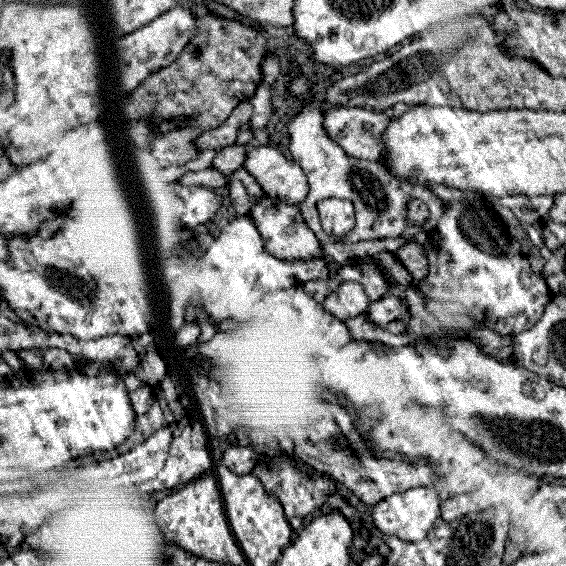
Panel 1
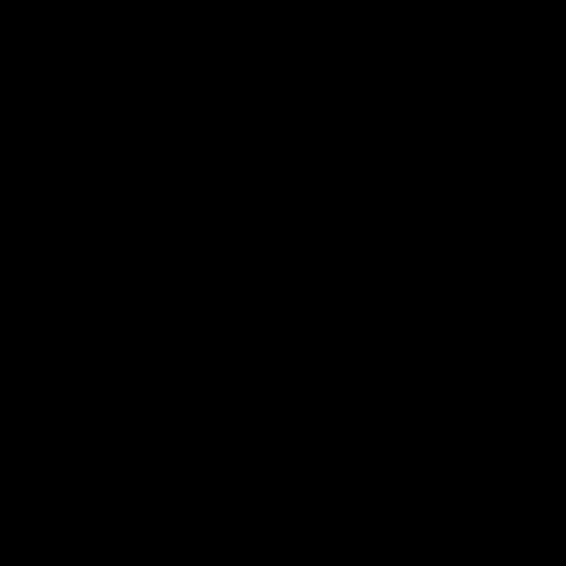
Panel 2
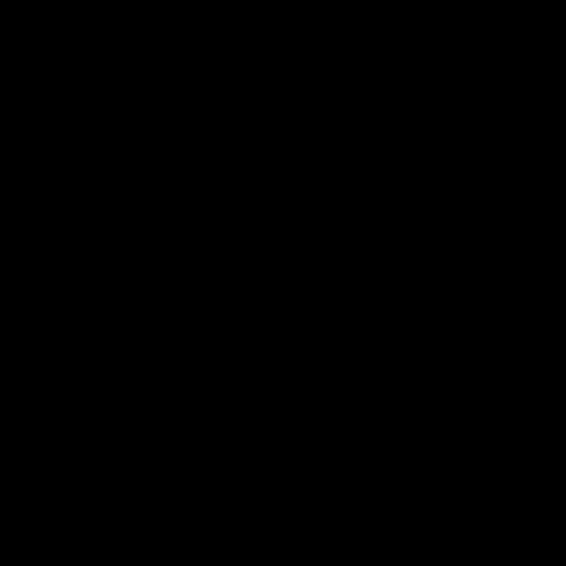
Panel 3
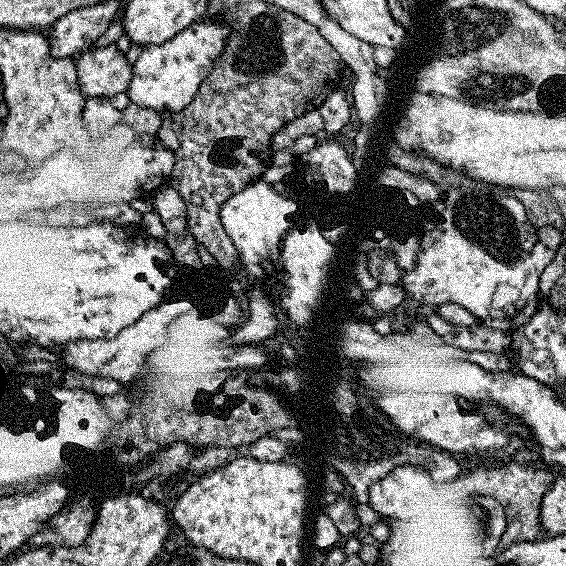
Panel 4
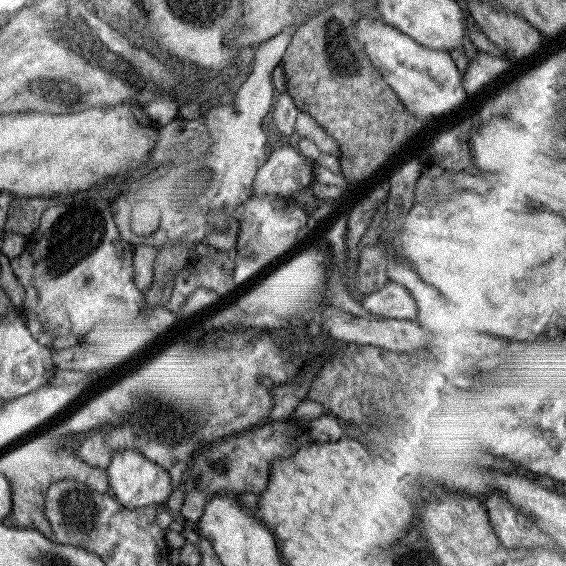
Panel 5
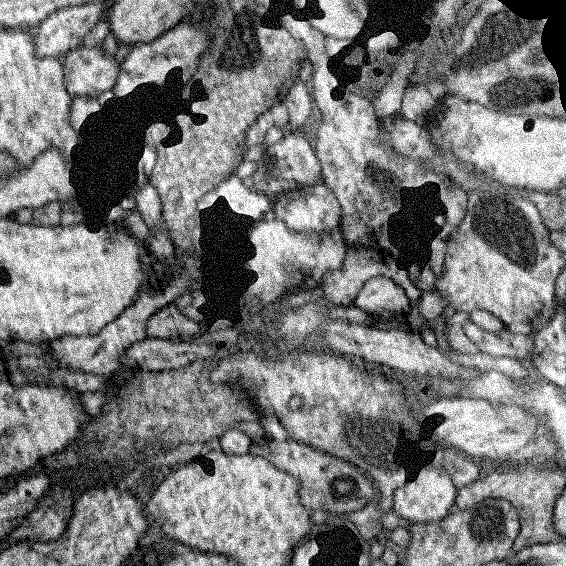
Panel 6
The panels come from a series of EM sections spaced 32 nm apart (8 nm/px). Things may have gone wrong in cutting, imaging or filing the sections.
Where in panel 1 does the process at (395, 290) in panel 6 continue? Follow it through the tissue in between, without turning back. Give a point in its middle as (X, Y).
(349, 300)

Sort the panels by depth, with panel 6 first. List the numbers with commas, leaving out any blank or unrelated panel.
6, 4, 5, 1

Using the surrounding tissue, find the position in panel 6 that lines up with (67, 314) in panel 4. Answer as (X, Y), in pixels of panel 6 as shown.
(53, 311)

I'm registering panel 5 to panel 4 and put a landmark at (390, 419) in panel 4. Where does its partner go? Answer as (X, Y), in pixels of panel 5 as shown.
(129, 398)

